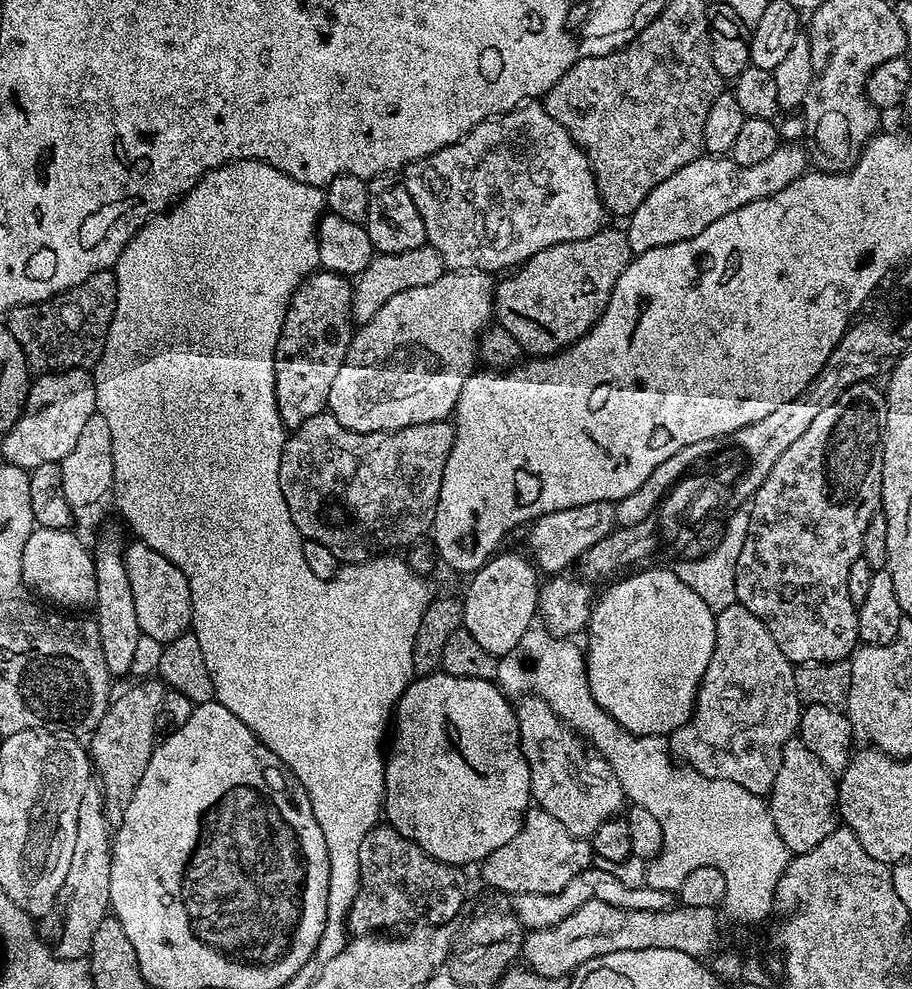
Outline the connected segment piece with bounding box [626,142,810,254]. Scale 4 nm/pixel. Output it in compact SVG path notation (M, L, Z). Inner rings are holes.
M788 142L781 143L780 148L774 150L770 158L766 158L766 162L757 162L754 166L742 166L724 154L701 154L694 162L682 166L682 170L670 174L666 182L658 182L658 186L654 186L654 190L650 190L646 198L642 198L642 206L638 206L638 210L634 210L632 215L627 217L626 231L630 250L634 254L639 254L646 250L654 250L658 246L686 242L694 238L694 234L702 234L702 230L706 230L710 222L718 222L718 218L730 214L730 210L738 210L738 206L746 206L750 202L758 202L762 198L778 194L778 190L790 186L790 182L803 176L809 168L809 153Z

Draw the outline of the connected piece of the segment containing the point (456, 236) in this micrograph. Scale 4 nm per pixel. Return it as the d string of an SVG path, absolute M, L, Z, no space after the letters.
M525 102L519 108L504 112L500 116L492 116L489 120L483 120L481 124L471 128L458 142L447 144L445 148L436 151L433 156L423 156L422 159L412 164L405 164L402 169L402 179L406 190L410 190L410 198L414 198L414 206L418 206L418 214L422 214L422 226L426 226L427 243L431 244L434 250L438 250L438 254L442 254L445 269L457 272L500 274L505 270L515 269L534 254L558 242L574 242L578 238L590 238L598 234L606 224L604 220L606 209L600 200L596 179L586 154L574 142L572 135L561 124L554 122L554 118L550 118L550 114L540 102Z

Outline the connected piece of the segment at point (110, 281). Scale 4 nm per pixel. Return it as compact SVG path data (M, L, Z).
M115 271L99 272L86 282L68 288L37 304L23 304L7 313L6 323L14 342L22 346L33 373L65 372L82 368L95 369L106 346L106 334L116 313L118 286Z

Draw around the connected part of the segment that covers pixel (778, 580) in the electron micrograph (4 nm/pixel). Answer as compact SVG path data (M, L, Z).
M872 382L863 384L855 384L845 390L838 399L830 406L826 406L826 410L814 418L814 423L806 429L806 434L802 434L802 438L798 438L793 442L785 452L782 458L778 458L778 462L774 462L774 470L770 470L770 474L766 474L766 482L762 482L762 486L758 486L758 490L753 494L748 513L750 514L750 526L746 530L746 542L742 546L742 554L738 554L738 566L736 567L736 599L742 606L746 606L746 610L750 610L750 614L754 614L754 618L758 618L762 622L762 626L766 626L766 630L770 630L770 638L774 638L774 642L778 642L778 650L782 650L782 654L786 654L786 658L792 661L793 665L801 664L829 664L830 662L838 662L839 660L848 660L852 653L858 647L858 614L856 609L858 605L850 602L850 590L846 586L850 575L850 566L854 566L854 562L862 557L862 538L866 534L866 526L870 526L870 518L875 512L881 511L882 505L882 458L884 457L884 423L886 422L886 414L888 413L888 402L883 391L876 389L877 385Z

